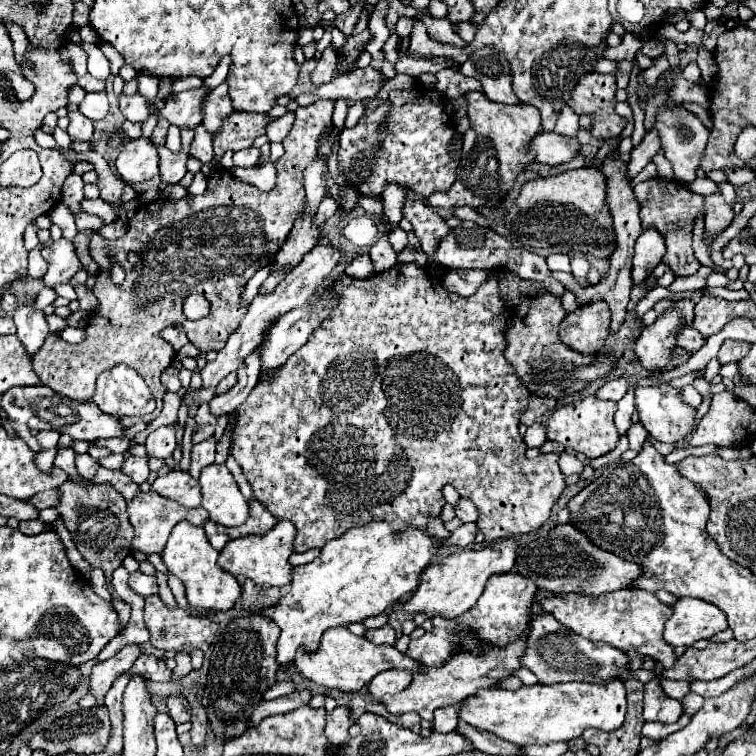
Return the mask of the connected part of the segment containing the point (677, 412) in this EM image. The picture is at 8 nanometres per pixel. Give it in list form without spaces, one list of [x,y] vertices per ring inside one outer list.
[[[670,385],[636,389],[636,409],[640,413],[640,423],[646,427],[646,431],[654,439],[664,443],[680,443],[694,427],[694,407],[686,405],[680,397],[680,391],[672,389]]]

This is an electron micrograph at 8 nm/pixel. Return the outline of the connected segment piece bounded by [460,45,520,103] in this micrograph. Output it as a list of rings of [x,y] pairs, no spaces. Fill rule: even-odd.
[[[488,45],[476,49],[460,65],[460,73],[478,79],[486,99],[500,103],[520,103],[512,91],[512,69],[504,51],[494,51]]]

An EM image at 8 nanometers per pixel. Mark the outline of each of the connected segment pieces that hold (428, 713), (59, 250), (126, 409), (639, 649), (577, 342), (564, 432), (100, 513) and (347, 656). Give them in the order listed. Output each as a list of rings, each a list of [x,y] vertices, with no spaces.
[[[522,633],[520,641],[514,641],[510,645],[506,645],[504,649],[488,649],[484,655],[480,657],[472,657],[468,653],[456,653],[454,657],[450,657],[444,665],[440,667],[428,667],[428,665],[422,665],[422,671],[414,673],[412,675],[412,683],[408,689],[404,689],[402,693],[398,695],[392,695],[392,697],[384,697],[380,703],[386,707],[386,711],[390,715],[402,715],[402,713],[408,713],[408,711],[414,711],[418,713],[422,719],[426,721],[432,721],[432,715],[438,707],[448,707],[448,705],[454,705],[470,695],[474,695],[478,689],[486,689],[486,687],[492,687],[496,685],[498,679],[510,675],[510,671],[518,669],[520,667],[520,655],[522,655],[522,649],[524,649],[524,639],[526,639],[526,633]]]
[[[64,237],[60,241],[54,241],[48,249],[42,249],[42,257],[48,263],[48,271],[44,275],[46,287],[68,283],[82,269],[82,263],[74,251],[74,243]]]
[[[126,365],[112,367],[98,377],[94,403],[114,417],[143,416],[156,408],[148,385]]]
[[[618,589],[604,595],[578,595],[578,593],[556,593],[554,597],[544,597],[542,609],[554,615],[564,627],[582,635],[590,641],[604,641],[624,653],[650,655],[666,669],[676,663],[676,651],[662,639],[664,623],[668,621],[672,609],[660,603],[654,593],[642,589]]]
[[[602,301],[582,305],[572,315],[568,315],[560,323],[560,339],[572,351],[582,355],[598,355],[604,345],[606,337],[610,335],[610,307]]]
[[[586,397],[582,401],[574,401],[566,407],[556,409],[550,415],[548,425],[546,425],[548,439],[562,443],[570,451],[584,453],[590,459],[600,457],[600,455],[608,453],[610,449],[614,449],[618,439],[620,439],[618,429],[614,425],[614,413],[616,413],[614,401],[602,401],[602,399],[596,399],[596,397]]]
[[[68,477],[60,485],[60,503],[56,505],[56,509],[70,529],[76,549],[82,553],[82,557],[92,567],[100,567],[106,579],[110,579],[112,571],[118,569],[122,559],[132,551],[134,527],[128,519],[126,499],[112,485],[98,485],[94,481],[88,481],[88,485],[80,485]]]
[[[332,627],[328,629],[322,639],[320,645],[314,653],[308,653],[306,649],[298,649],[296,653],[296,669],[312,679],[314,683],[320,683],[328,689],[340,689],[340,691],[360,691],[374,675],[386,671],[386,669],[406,669],[412,671],[420,669],[420,665],[410,659],[408,655],[402,655],[396,647],[392,645],[374,645],[370,641],[366,641],[366,637],[358,637],[354,633],[350,633],[346,627]]]

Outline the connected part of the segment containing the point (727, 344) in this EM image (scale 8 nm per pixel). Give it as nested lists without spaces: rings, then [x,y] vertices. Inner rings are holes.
[[[726,339],[720,347],[720,363],[724,365],[724,363],[730,363],[730,361],[740,361],[742,357],[746,357],[748,351],[750,351],[750,343]]]

